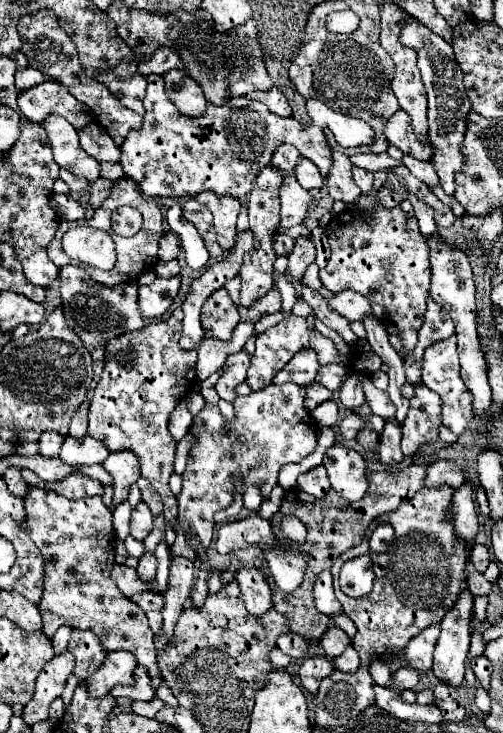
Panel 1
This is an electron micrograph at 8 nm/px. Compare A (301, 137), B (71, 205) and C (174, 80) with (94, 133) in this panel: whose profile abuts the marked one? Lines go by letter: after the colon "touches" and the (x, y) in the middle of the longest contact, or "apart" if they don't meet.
A: touches (120, 153)
B: apart
C: apart

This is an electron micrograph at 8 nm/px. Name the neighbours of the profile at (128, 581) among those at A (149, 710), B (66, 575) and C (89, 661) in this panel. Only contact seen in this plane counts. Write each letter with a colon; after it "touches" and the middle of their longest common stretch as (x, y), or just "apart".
A: apart
B: touches (116, 584)
C: apart

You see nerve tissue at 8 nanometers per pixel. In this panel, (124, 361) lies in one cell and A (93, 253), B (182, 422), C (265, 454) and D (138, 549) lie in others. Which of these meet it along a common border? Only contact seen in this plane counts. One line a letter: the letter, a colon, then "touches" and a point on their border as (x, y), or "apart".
A: apart
B: touches (168, 421)
C: touches (177, 507)
D: apart

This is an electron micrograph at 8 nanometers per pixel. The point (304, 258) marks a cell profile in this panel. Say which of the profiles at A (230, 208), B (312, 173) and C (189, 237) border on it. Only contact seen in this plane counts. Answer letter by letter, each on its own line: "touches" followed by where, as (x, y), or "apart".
A: apart
B: apart
C: apart

